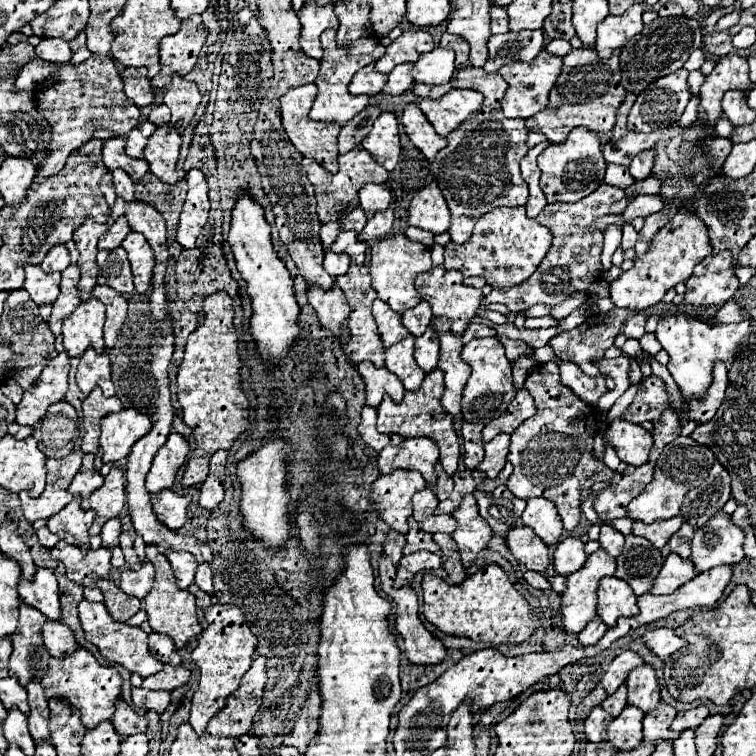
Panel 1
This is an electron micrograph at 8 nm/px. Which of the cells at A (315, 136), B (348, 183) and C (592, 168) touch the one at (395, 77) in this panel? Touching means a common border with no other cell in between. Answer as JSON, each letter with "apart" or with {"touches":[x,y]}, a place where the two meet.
{"A":"apart","B":"apart","C":"apart"}

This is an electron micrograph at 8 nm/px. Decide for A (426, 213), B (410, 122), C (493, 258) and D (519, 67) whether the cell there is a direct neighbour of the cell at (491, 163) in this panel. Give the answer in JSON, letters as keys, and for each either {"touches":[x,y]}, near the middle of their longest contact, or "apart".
{"A":{"touches":[445,201]},"B":{"touches":[440,149]},"C":{"touches":[480,218]},"D":{"touches":[501,99]}}

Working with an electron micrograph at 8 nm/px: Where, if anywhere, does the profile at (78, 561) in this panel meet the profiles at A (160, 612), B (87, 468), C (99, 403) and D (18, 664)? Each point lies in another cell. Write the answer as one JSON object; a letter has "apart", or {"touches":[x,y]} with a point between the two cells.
{"A":"apart","B":"apart","C":"apart","D":"apart"}

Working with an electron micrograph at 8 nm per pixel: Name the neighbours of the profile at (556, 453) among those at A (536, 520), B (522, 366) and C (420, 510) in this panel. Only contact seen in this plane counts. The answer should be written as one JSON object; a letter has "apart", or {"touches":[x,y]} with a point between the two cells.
{"A":{"touches":[554,506]},"B":{"touches":[528,374]},"C":"apart"}

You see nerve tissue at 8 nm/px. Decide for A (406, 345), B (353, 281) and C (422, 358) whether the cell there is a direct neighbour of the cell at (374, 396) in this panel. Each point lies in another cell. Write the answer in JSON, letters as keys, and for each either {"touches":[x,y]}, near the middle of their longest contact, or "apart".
{"A":{"touches":[396,376]},"B":{"touches":[370,362]},"C":"apart"}

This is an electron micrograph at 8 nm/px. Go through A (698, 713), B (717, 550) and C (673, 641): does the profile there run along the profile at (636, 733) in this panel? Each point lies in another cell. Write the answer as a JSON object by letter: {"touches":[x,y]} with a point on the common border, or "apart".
{"A":"apart","B":"apart","C":"apart"}

